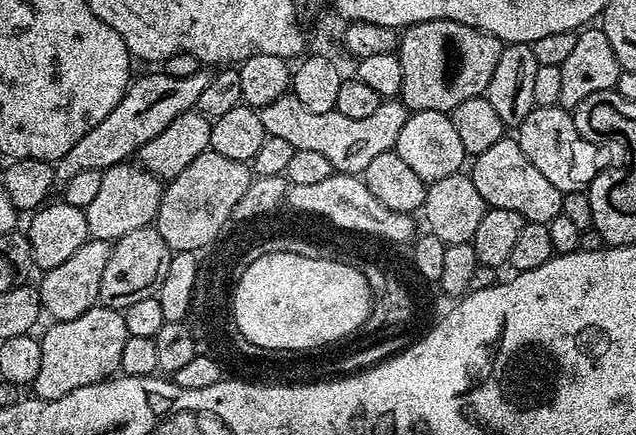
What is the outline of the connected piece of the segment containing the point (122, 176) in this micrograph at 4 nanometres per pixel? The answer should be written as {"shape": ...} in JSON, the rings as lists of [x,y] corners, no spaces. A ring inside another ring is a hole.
{"shape":[[[138,163],[114,165],[102,172],[101,191],[85,210],[87,214],[87,235],[93,241],[118,241],[121,235],[151,225],[155,220],[164,182]]]}

